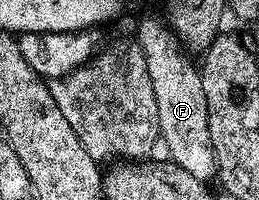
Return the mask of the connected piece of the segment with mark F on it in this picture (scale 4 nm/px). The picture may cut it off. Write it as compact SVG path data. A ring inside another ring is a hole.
M145 18L137 26L135 40L143 48L144 58L147 60L147 74L151 76L151 88L155 88L155 104L159 108L160 141L165 142L169 149L168 157L183 172L191 172L200 182L208 183L217 173L217 152L215 149L215 135L209 131L209 109L207 96L203 96L203 80L201 71L196 65L184 60L183 48L174 37L168 25L155 18Z

